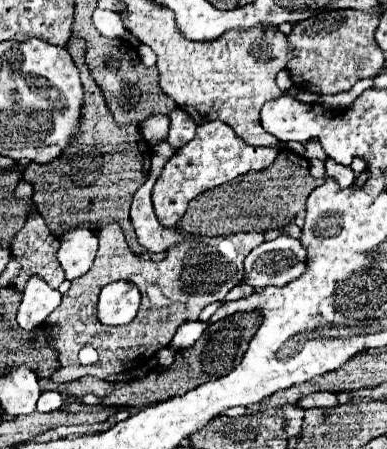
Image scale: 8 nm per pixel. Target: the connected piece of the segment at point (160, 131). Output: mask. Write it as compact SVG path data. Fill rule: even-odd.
M149 116L141 124L141 136L153 144L163 142L167 136L167 130L169 130L169 118L167 116Z

